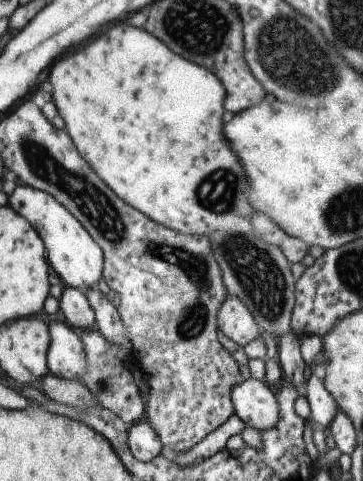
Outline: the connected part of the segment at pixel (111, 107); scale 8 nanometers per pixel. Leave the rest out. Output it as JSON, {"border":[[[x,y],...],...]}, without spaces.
{"border":[[[120,22],[116,26],[112,26],[108,32],[100,34],[96,40],[92,40],[90,44],[86,44],[82,48],[82,52],[74,52],[62,60],[58,60],[52,68],[50,74],[50,82],[54,84],[54,102],[62,114],[62,118],[68,124],[68,134],[72,136],[72,140],[76,140],[76,146],[80,148],[80,152],[84,152],[84,156],[88,156],[88,162],[92,164],[92,168],[96,168],[96,172],[100,172],[100,176],[104,176],[104,182],[110,188],[116,188],[118,196],[124,196],[124,200],[128,200],[128,204],[132,204],[134,208],[140,209],[140,212],[146,216],[152,216],[152,220],[168,226],[169,229],[177,230],[181,233],[198,233],[210,234],[214,230],[218,230],[220,226],[224,226],[228,220],[236,218],[236,216],[244,216],[249,218],[254,212],[253,206],[246,198],[246,172],[244,166],[240,164],[238,156],[232,152],[232,148],[228,146],[228,142],[222,136],[222,116],[224,116],[224,100],[226,100],[226,88],[224,84],[218,80],[216,73],[178,56],[176,52],[172,52],[162,40],[158,40],[156,36],[152,36],[150,32],[136,28],[132,24]]]}

